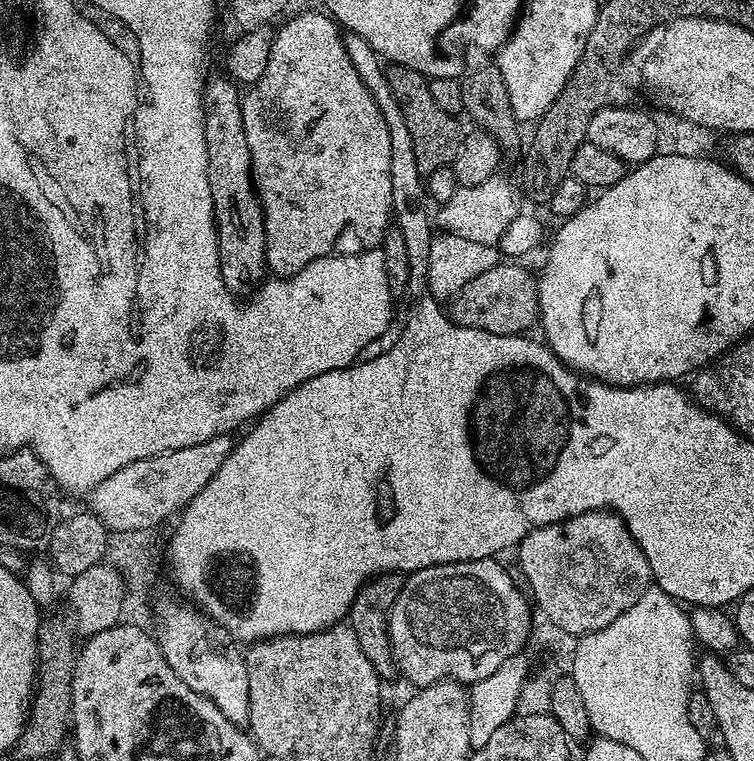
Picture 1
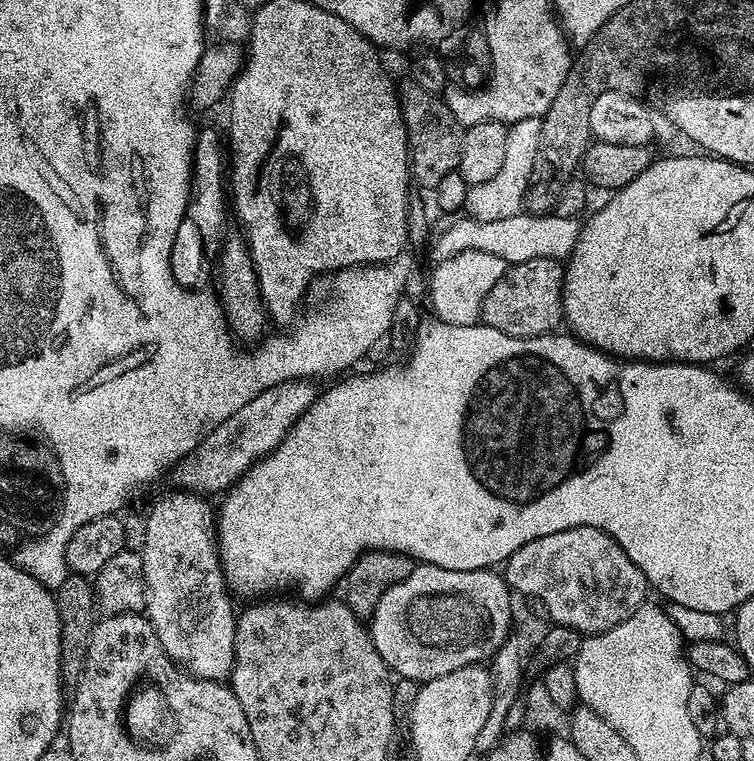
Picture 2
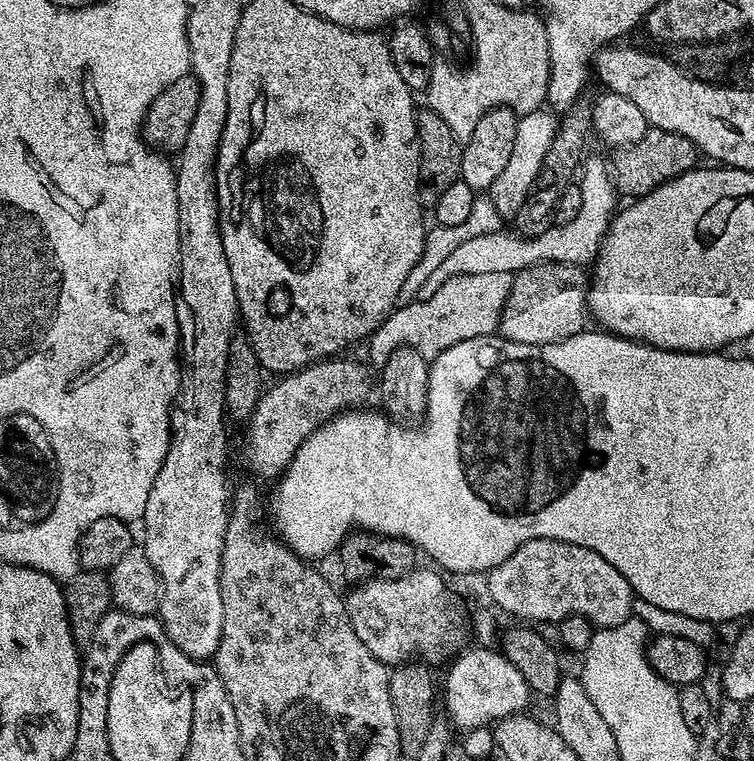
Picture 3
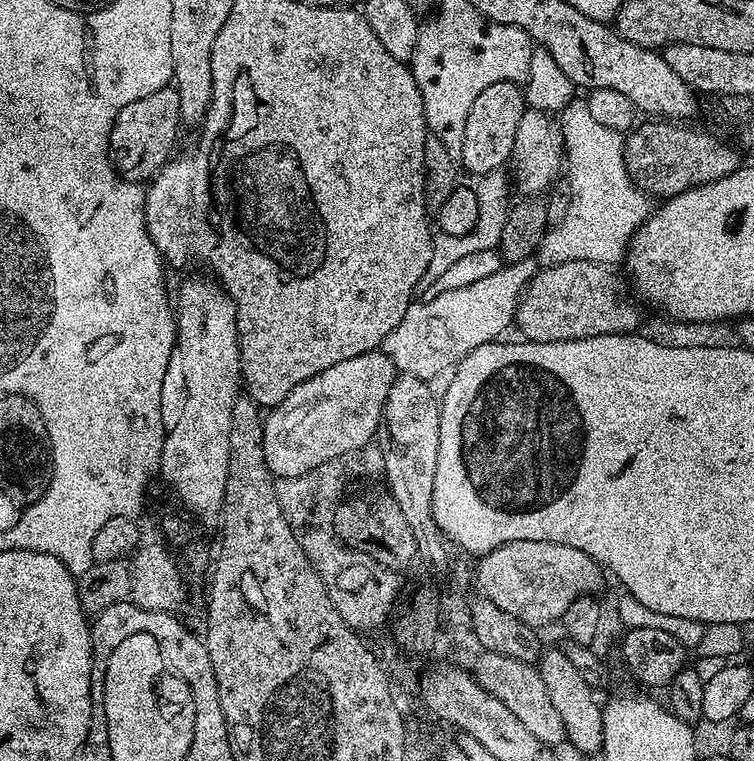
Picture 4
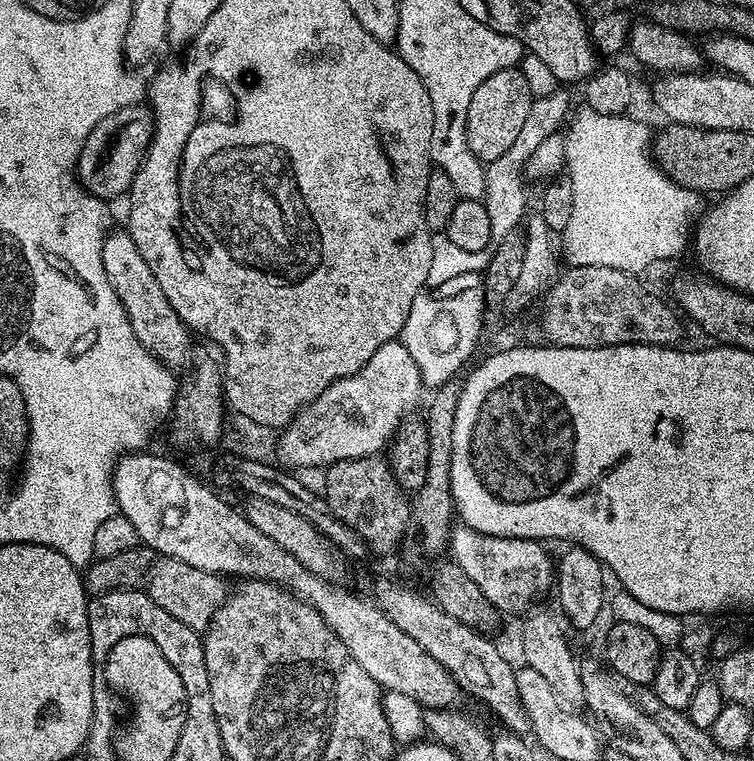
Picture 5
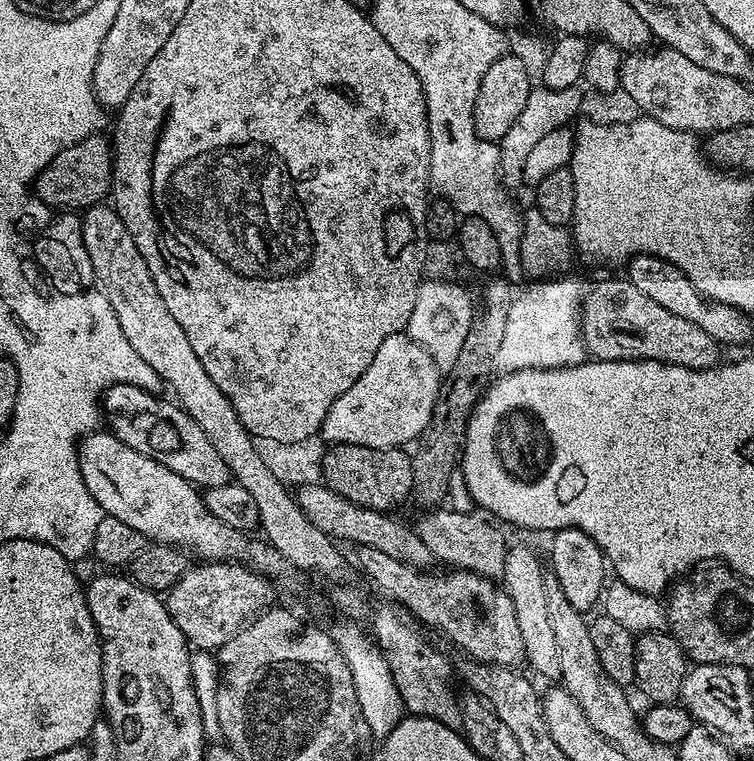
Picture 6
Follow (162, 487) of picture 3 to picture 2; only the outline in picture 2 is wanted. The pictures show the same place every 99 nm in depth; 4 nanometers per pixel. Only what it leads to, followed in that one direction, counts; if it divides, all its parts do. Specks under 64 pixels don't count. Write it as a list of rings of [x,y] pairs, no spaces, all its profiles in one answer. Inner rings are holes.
[[[188,490],[175,491],[162,497],[144,520],[144,545],[138,548],[144,575],[144,612],[173,665],[180,667],[181,664],[185,673],[198,680],[224,682],[231,677],[232,663],[236,660],[234,634],[238,612],[232,609],[233,597],[224,583],[224,569],[215,537],[214,508],[204,501],[207,499],[203,495]]]

